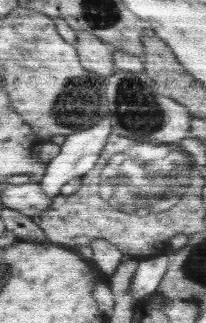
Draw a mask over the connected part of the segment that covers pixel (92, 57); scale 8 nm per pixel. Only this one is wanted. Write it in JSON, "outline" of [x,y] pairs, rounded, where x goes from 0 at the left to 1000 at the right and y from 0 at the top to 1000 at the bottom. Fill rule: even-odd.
{"outline":[[[374,96],[354,133],[398,207],[519,241],[553,217],[544,152],[422,96]]]}

